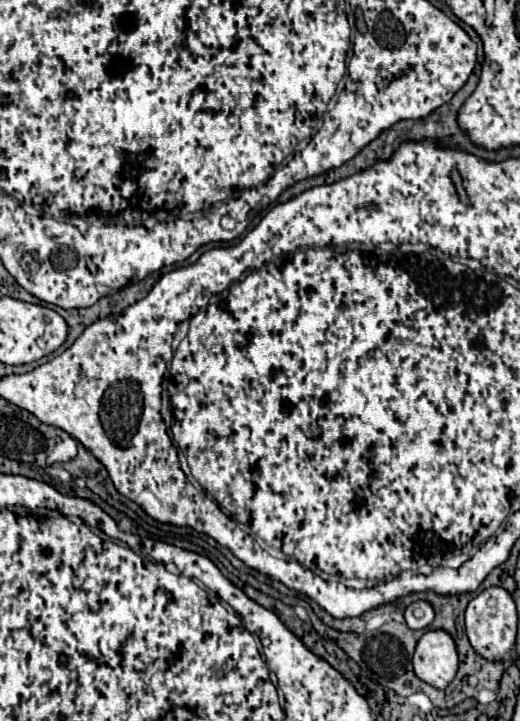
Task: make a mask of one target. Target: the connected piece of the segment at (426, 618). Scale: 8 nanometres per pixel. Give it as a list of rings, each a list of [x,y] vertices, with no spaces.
[[[417,600],[405,608],[405,622],[411,630],[423,630],[433,622],[433,608],[425,600]]]

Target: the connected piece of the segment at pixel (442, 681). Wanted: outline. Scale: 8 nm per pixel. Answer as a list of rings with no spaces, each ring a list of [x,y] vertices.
[[[445,630],[425,632],[413,654],[413,668],[423,682],[435,688],[447,686],[457,672],[455,640]]]

